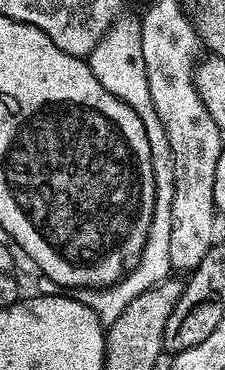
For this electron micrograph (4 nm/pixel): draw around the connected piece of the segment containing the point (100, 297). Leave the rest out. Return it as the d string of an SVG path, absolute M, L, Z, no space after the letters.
M121 17L114 22L109 31L95 45L95 49L88 55L87 62L91 70L95 73L95 77L99 77L99 85L103 85L103 89L110 91L115 97L119 97L131 109L135 109L135 113L139 117L139 121L143 121L143 129L147 129L147 141L151 145L151 165L155 173L155 193L157 194L157 211L163 213L158 214L153 220L153 231L157 233L150 234L149 246L146 247L143 256L144 261L137 264L124 280L114 283L108 289L81 289L76 292L75 298L83 301L83 305L90 307L92 311L98 313L116 312L118 309L126 307L131 298L131 290L129 287L136 288L138 285L146 282L145 274L148 273L149 267L147 263L168 264L168 245L166 236L161 233L168 232L170 228L170 216L165 214L170 210L170 203L173 200L174 188L174 170L173 170L173 153L169 147L165 125L159 119L159 113L153 108L151 93L149 92L148 75L145 72L145 61L141 56L141 20L125 19Z

